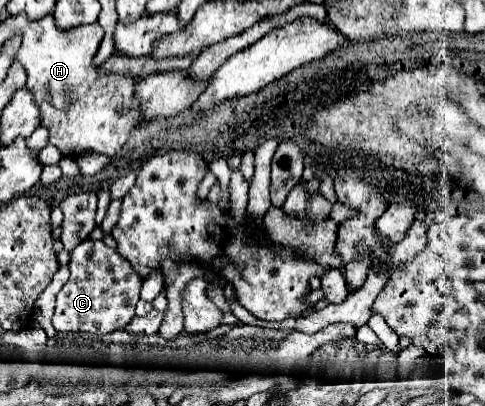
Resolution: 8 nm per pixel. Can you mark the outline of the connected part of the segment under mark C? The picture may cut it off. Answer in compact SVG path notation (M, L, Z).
M89 238L73 250L69 268L71 278L57 294L53 314L53 326L57 332L91 332L103 336L123 330L133 320L143 280L115 248L105 246L103 240Z

